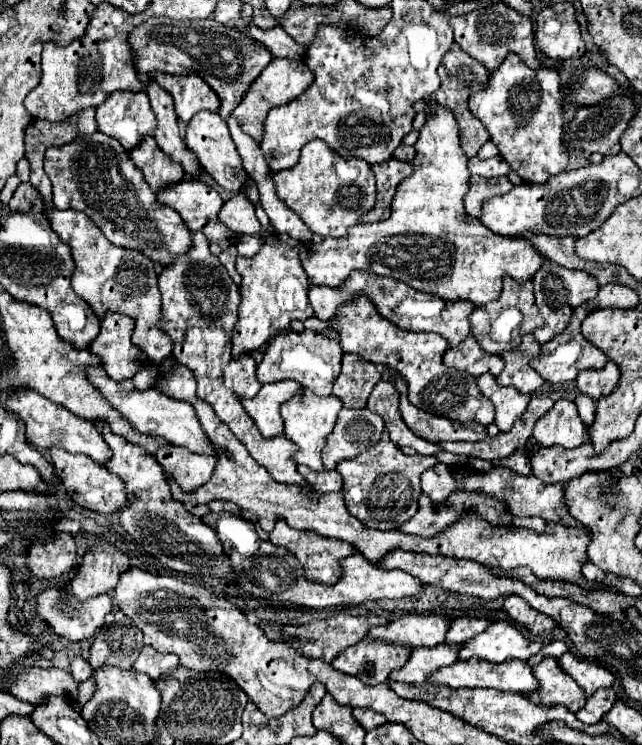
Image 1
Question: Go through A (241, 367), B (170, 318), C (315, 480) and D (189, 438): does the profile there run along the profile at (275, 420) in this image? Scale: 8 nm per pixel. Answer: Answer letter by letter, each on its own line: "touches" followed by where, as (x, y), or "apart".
A: touches (254, 395)
B: touches (255, 423)
C: apart
D: apart

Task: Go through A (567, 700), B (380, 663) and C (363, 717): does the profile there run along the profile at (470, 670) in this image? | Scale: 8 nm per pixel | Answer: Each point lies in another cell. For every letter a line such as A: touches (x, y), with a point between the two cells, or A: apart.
A: touches (537, 683)
B: apart
C: apart

